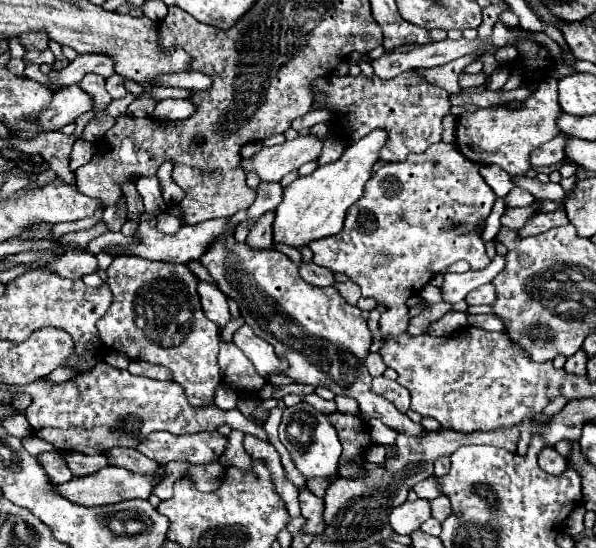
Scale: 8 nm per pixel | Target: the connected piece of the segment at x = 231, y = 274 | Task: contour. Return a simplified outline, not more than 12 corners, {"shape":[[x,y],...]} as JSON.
{"shape":[[223,238],[199,258],[297,384],[351,396],[399,434],[371,392],[371,334],[293,260]]}

